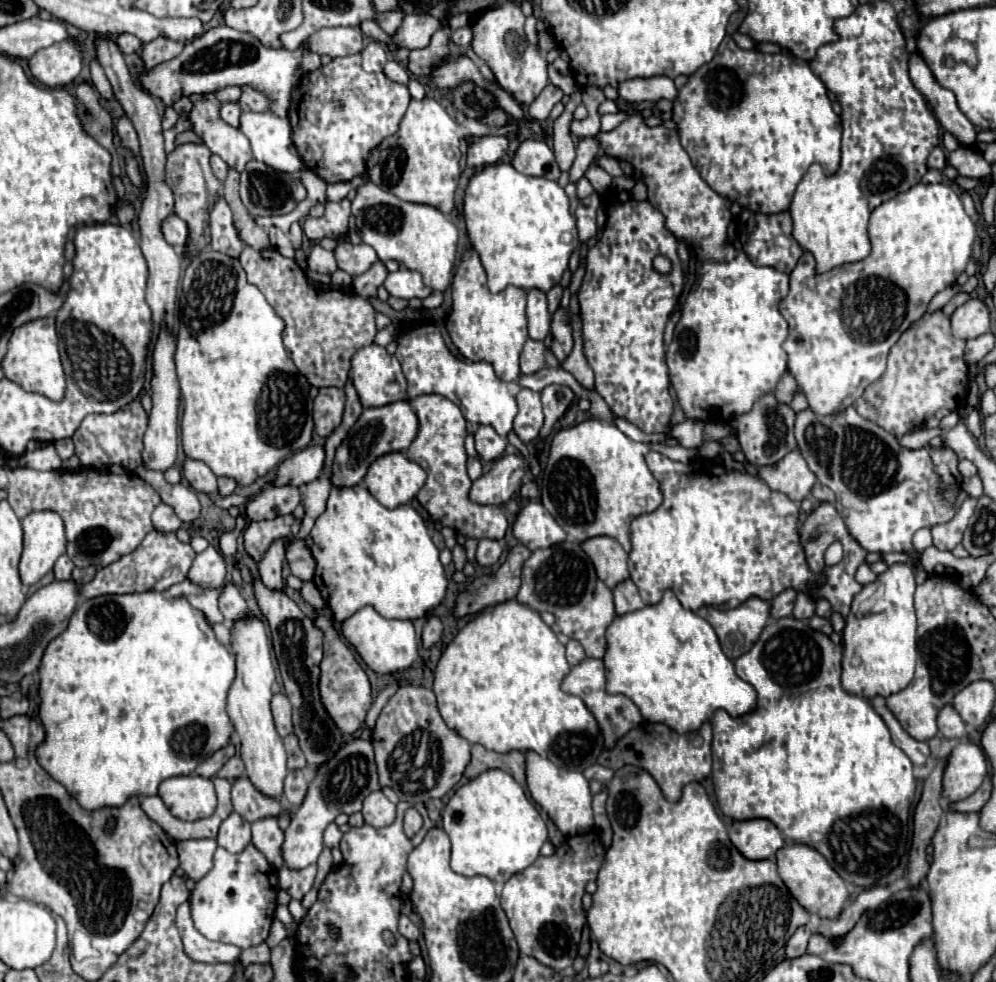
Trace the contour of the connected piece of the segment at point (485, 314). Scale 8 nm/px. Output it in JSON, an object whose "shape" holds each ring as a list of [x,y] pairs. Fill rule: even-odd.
{"shape":[[[471,248],[461,258],[453,278],[453,306],[447,316],[445,328],[457,346],[457,350],[467,360],[485,360],[493,366],[495,374],[513,382],[519,378],[519,354],[529,338],[527,334],[527,316],[525,316],[525,296],[523,288],[509,286],[499,294],[491,294],[487,288],[487,276],[481,266],[477,252]]]}

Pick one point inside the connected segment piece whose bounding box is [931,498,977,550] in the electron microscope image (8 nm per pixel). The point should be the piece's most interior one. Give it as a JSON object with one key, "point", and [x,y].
{"point":[945,536]}

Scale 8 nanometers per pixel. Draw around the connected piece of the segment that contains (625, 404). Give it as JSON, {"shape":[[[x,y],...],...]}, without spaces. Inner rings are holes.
{"shape":[[[609,200],[607,204],[609,204],[607,228],[597,246],[593,246],[587,254],[587,272],[583,278],[583,286],[579,288],[585,356],[595,372],[595,390],[605,398],[605,402],[619,418],[625,418],[627,422],[635,424],[639,430],[647,434],[669,432],[673,416],[673,398],[669,394],[669,370],[665,364],[665,348],[663,348],[663,330],[667,316],[655,314],[651,310],[652,307],[646,303],[651,299],[649,292],[653,292],[655,288],[671,286],[675,294],[681,294],[683,290],[685,276],[677,256],[677,240],[665,228],[663,214],[657,208],[653,208],[649,202],[627,200],[625,204],[619,204],[617,200]],[[657,254],[665,254],[671,258],[673,262],[671,274],[661,276],[653,270],[653,258]]]}

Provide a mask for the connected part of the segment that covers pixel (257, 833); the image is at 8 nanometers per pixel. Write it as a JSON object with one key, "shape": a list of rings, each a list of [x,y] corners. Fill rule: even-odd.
{"shape":[[[267,816],[251,824],[253,844],[265,854],[273,868],[283,868],[283,830],[277,824],[275,816]]]}

